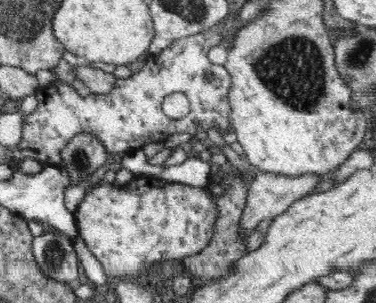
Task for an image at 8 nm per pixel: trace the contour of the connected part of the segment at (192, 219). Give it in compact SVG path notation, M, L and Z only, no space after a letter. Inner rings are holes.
M134 176L122 188L114 184L94 186L76 210L76 226L82 242L100 260L112 280L152 276L158 282L168 270L176 274L184 270L190 276L184 268L184 258L196 256L210 246L218 218L218 200L208 188L170 184L152 176Z

